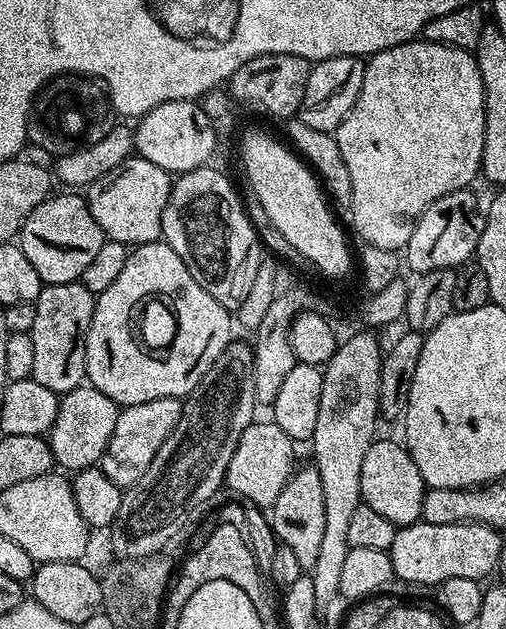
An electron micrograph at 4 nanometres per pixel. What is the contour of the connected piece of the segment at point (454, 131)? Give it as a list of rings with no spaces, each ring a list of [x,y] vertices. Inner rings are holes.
[[[414,39],[387,47],[365,61],[363,87],[355,107],[335,130],[343,163],[351,171],[353,225],[362,242],[396,251],[404,250],[411,231],[431,203],[460,189],[469,189],[481,173],[485,138],[485,88],[477,58],[468,49]]]

